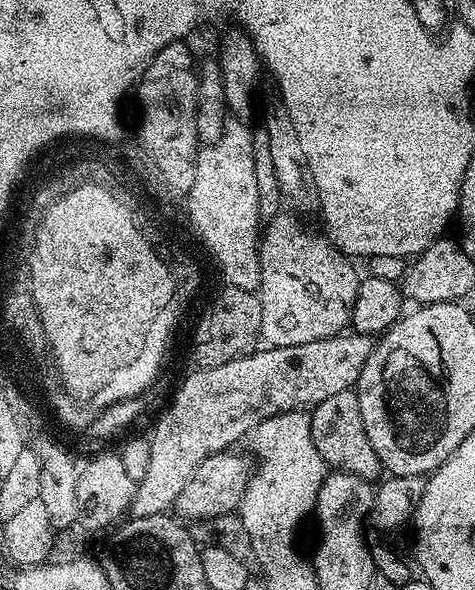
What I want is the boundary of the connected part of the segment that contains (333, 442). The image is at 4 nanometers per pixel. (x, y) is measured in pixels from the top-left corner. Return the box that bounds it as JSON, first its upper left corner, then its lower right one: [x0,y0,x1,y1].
[310,389,380,480]

